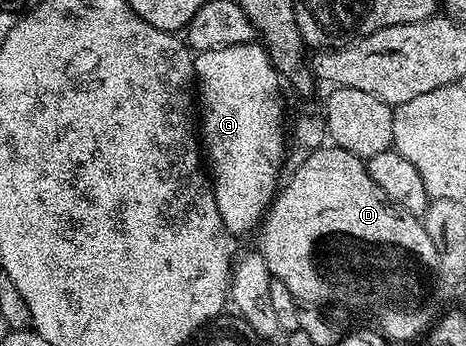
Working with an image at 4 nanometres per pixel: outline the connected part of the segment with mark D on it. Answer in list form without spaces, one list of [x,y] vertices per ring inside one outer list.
[[[334,146],[314,149],[304,156],[307,157],[296,166],[295,173],[288,180],[286,177],[285,183],[276,191],[275,199],[263,217],[257,244],[272,277],[285,282],[296,300],[307,306],[319,306],[319,288],[323,288],[323,284],[315,280],[315,272],[311,272],[311,264],[307,264],[307,248],[311,248],[311,240],[315,240],[319,232],[331,232],[331,228],[339,228],[339,232],[355,232],[355,236],[367,236],[367,240],[395,240],[395,244],[407,244],[407,248],[415,248],[415,252],[419,252],[419,256],[423,256],[427,264],[431,264],[431,260],[439,260],[437,246],[433,246],[429,234],[425,234],[422,219],[398,208],[387,197],[385,190],[381,190],[381,186],[377,186],[377,182],[369,178],[364,157]]]

